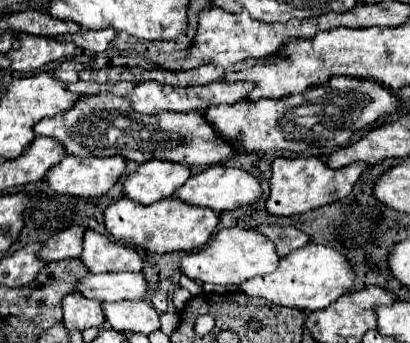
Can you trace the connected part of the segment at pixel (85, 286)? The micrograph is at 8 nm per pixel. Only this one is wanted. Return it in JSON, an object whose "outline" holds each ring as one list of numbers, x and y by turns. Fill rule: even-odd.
{"outline":[[86,272,76,282,76,292,84,298,98,302,118,300,142,300,148,292,148,284,142,274,120,272,120,274,92,274]]}

